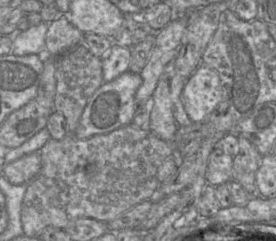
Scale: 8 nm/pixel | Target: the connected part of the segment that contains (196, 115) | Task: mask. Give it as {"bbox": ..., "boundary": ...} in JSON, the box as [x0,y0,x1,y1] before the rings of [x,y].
{"bbox":[182,64,222,123],"boundary":[[[201,64],[186,80],[182,103],[194,123],[202,123],[216,110],[222,99],[222,83],[218,72]]]}

